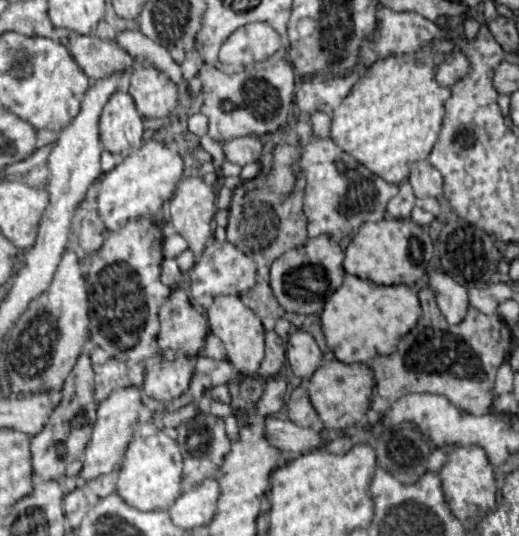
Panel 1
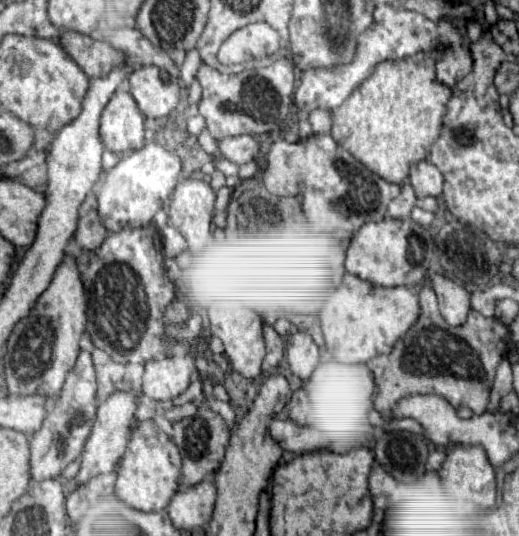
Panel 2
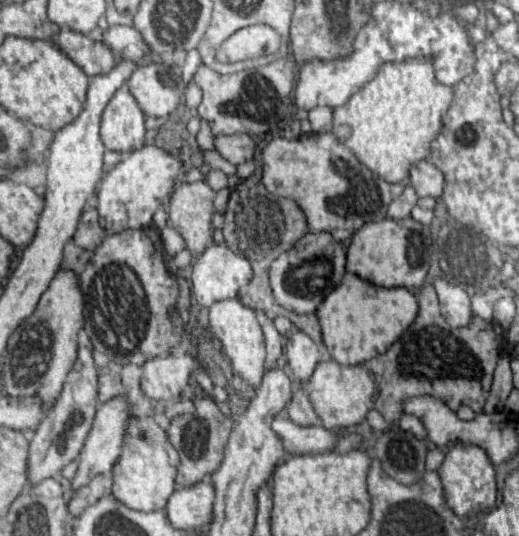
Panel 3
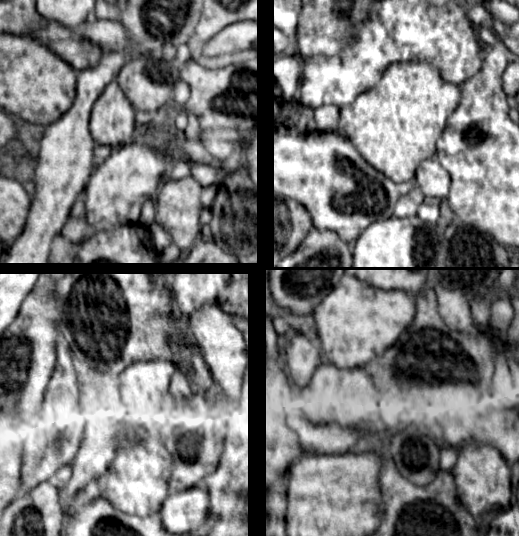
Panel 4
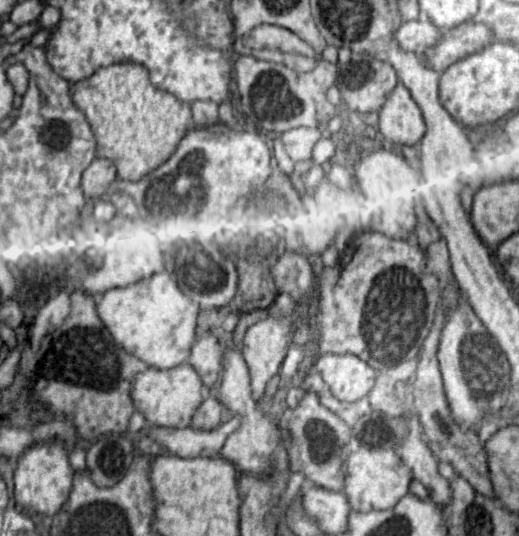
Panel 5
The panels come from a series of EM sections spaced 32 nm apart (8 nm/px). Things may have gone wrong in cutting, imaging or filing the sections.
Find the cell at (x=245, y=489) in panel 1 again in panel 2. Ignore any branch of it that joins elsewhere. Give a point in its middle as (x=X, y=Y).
(x=252, y=454)

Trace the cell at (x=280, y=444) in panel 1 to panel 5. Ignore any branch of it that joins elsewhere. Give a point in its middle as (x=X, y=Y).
(x=185, y=443)

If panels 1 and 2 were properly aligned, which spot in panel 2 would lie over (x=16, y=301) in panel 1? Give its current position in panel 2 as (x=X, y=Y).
(x=16, y=301)

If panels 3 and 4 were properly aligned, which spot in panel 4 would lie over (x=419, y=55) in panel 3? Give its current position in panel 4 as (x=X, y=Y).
(x=425, y=54)

